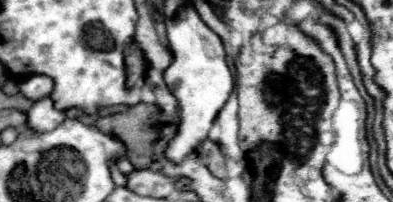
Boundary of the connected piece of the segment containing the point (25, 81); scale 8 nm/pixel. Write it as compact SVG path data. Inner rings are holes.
M32 74L28 78L22 78L18 82L18 88L20 92L30 98L30 100L40 100L40 96L48 96L54 88L54 82L50 76L44 76L44 74Z

